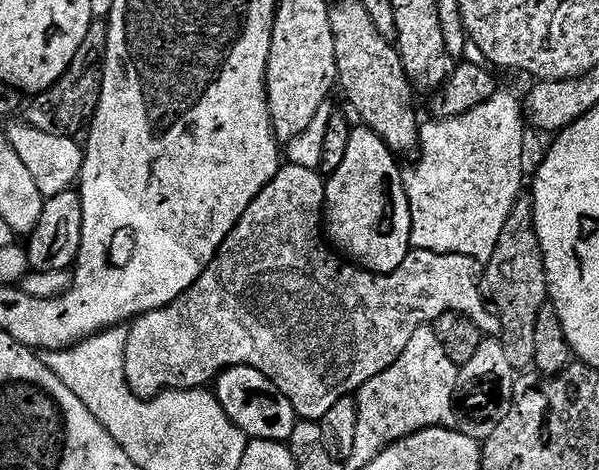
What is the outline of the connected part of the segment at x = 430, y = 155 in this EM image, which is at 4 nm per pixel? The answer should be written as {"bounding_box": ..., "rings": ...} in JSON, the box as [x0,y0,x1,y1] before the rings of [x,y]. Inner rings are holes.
{"bounding_box":[403,90,527,258],"rings":[[[497,90],[467,114],[437,118],[432,122],[434,124],[426,124],[425,122],[420,125],[419,155],[421,154],[421,157],[418,158],[417,165],[410,172],[406,171],[403,176],[405,181],[405,204],[409,209],[409,223],[411,224],[411,245],[416,250],[427,250],[439,254],[488,258],[491,254],[495,254],[495,242],[499,242],[503,222],[507,222],[518,196],[522,195],[523,192],[521,183],[525,180],[525,128],[527,129],[527,124],[523,119],[522,101],[520,99],[517,101],[509,92]]]}

